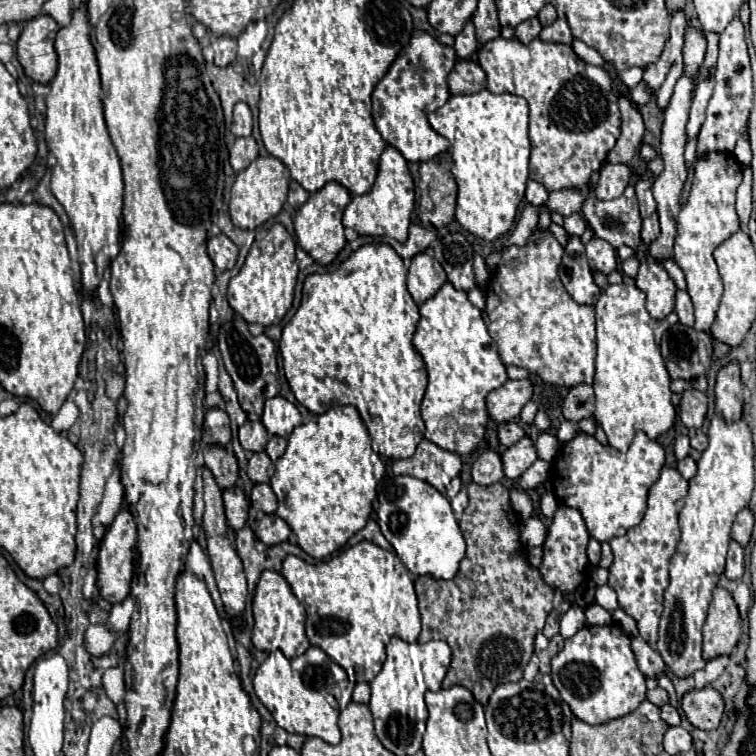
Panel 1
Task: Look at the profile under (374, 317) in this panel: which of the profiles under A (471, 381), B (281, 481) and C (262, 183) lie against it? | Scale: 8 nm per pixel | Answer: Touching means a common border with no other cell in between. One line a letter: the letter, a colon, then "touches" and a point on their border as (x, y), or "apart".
A: touches (426, 372)
B: touches (362, 421)
C: apart

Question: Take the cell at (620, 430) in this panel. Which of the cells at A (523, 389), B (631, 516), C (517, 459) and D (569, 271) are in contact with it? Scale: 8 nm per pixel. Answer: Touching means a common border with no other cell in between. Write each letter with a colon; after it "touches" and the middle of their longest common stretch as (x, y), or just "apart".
A: apart
B: touches (631, 441)
C: apart
D: touches (597, 299)

